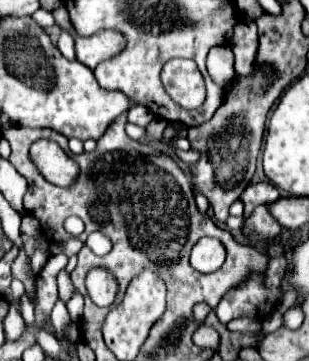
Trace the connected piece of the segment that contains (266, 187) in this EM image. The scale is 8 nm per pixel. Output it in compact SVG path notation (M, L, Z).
M257 182L257 184L249 184L241 196L241 202L245 206L245 216L249 216L255 206L265 204L265 202L273 202L277 200L281 194L279 190L271 184L271 182Z

